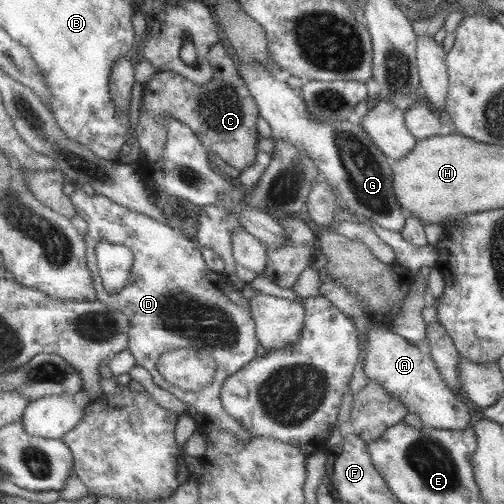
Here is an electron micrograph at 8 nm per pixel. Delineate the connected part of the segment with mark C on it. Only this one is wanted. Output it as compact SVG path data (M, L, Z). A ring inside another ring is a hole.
M226 41L215 44L208 58L215 70L215 79L207 84L199 85L171 69L159 69L151 81L144 83L141 122L136 126L141 158L149 158L153 162L163 158L163 150L167 146L166 120L171 117L190 125L208 152L217 152L231 166L244 171L255 164L260 139L257 116L262 116L258 101L251 94L239 71L238 58Z

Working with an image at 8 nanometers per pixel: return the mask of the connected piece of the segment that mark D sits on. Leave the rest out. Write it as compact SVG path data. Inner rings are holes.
M77 186L70 194L79 210L79 216L87 222L85 235L88 245L88 264L94 277L98 299L109 309L130 318L129 350L135 354L137 364L150 371L154 383L172 393L187 406L188 413L199 424L213 424L213 430L227 430L245 444L254 436L251 431L226 411L222 391L226 381L257 359L257 348L261 341L250 299L233 285L225 273L210 270L203 254L187 235L171 228L155 218L133 212L123 204L117 204L108 196L95 192L89 196ZM101 242L128 246L133 250L135 266L126 289L111 294L104 288L100 275L96 249ZM179 348L207 350L217 362L213 383L201 392L188 392L170 384L159 372L158 364L162 354Z

